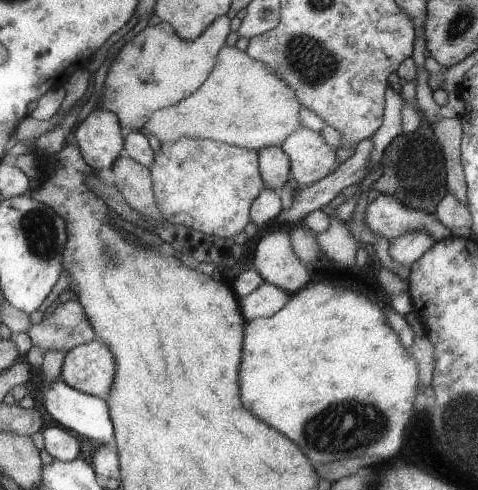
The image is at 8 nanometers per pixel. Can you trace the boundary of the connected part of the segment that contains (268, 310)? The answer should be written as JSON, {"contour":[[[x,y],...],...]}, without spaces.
{"contour":[[[262,283],[254,292],[241,298],[243,313],[249,321],[258,317],[274,316],[290,302],[290,294],[270,283]]]}

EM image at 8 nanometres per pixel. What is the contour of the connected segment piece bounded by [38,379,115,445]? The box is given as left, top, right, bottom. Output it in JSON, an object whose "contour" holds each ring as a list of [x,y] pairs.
{"contour":[[[56,380],[48,386],[38,385],[41,402],[43,402],[44,410],[49,416],[54,418],[58,424],[84,438],[96,440],[101,445],[108,444],[110,440],[115,438],[115,425],[111,417],[111,409],[108,408],[107,401],[102,397],[92,396],[88,393],[80,392],[76,388],[72,388],[64,380]]]}

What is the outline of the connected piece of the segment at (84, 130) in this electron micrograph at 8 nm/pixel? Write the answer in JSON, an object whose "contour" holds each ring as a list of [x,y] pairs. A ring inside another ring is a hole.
{"contour":[[[101,106],[79,122],[73,134],[84,160],[96,172],[112,167],[126,146],[119,117]]]}

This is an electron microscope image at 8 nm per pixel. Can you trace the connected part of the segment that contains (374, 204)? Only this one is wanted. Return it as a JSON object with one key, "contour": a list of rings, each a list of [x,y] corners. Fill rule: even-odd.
{"contour":[[[377,194],[373,195],[364,224],[375,236],[384,236],[386,240],[395,239],[397,236],[406,235],[407,232],[424,230],[438,242],[452,236],[451,229],[446,228],[436,214],[407,208],[402,200],[396,196]]]}

